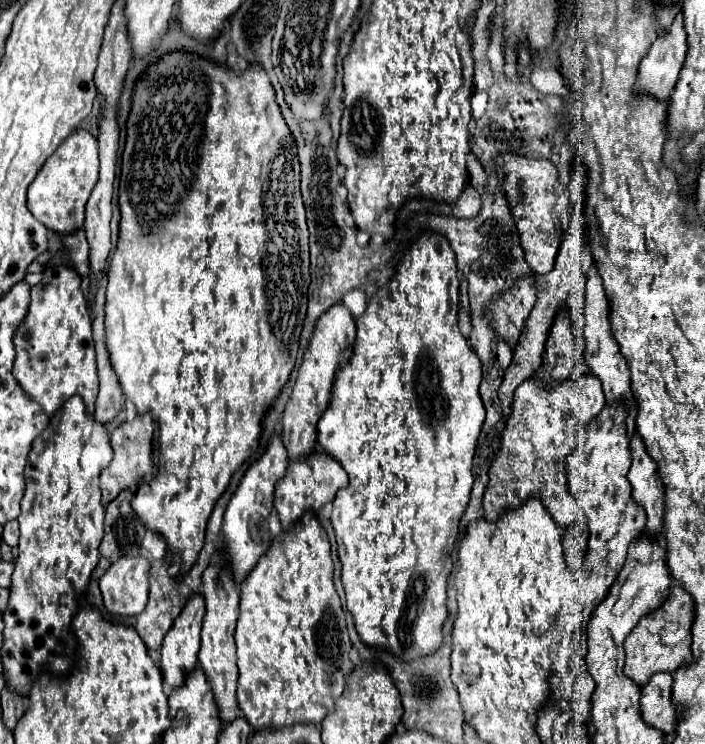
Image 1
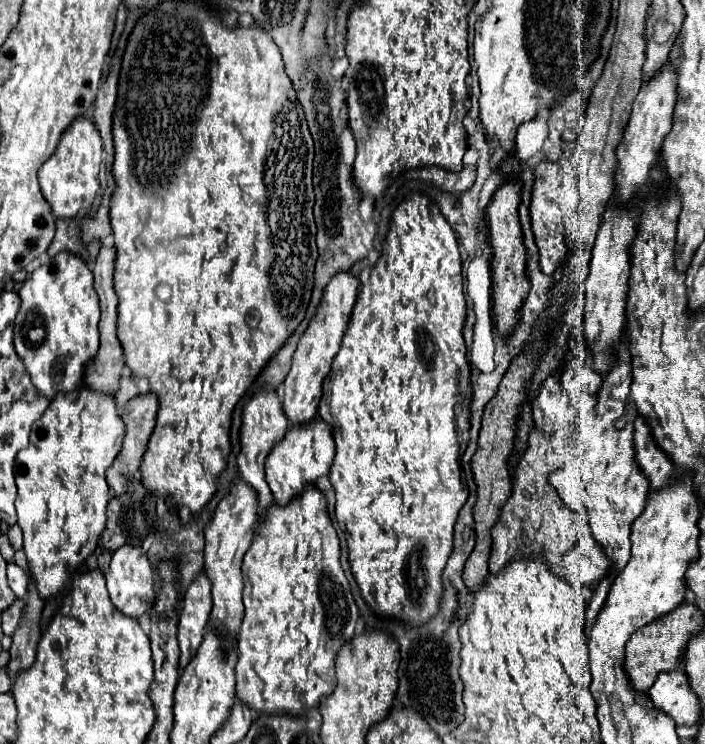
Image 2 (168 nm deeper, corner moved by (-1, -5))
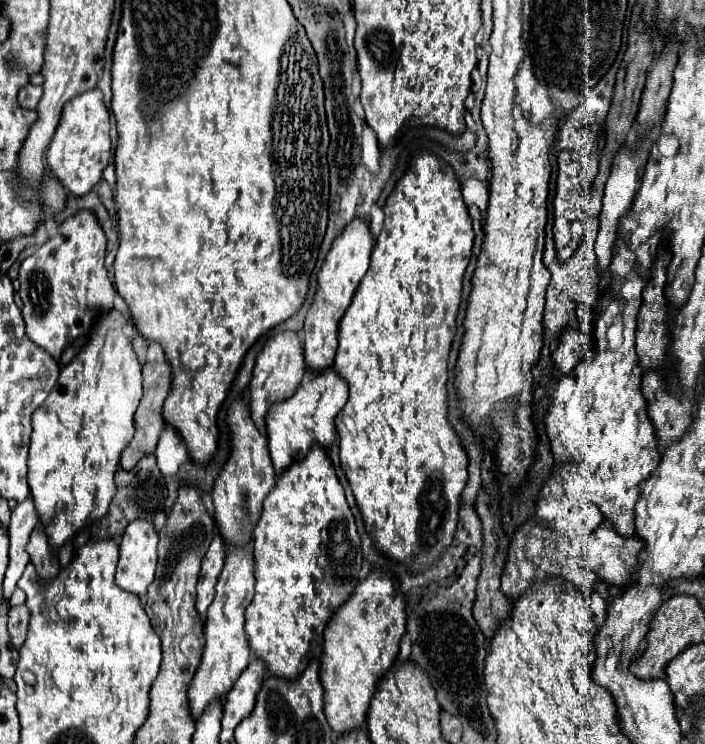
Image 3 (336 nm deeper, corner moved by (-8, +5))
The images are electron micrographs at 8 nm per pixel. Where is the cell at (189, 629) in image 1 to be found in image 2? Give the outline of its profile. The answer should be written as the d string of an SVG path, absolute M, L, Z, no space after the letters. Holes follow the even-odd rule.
M199 574L185 592L181 606L179 632L177 632L177 640L181 648L179 670L183 670L191 662L197 648L201 646L209 622L209 614L211 614L211 582L207 580L205 574Z

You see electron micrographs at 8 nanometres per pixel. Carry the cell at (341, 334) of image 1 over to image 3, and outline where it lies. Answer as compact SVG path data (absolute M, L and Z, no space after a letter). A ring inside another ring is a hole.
M354 218L340 236L332 242L326 260L318 272L318 290L314 294L314 302L308 310L308 316L304 320L302 338L304 338L304 356L308 368L314 372L320 372L322 368L328 368L334 364L334 354L338 348L338 322L344 316L348 304L352 302L352 296L362 280L362 276L368 270L370 254L374 248L374 238L370 232L370 224L364 218Z

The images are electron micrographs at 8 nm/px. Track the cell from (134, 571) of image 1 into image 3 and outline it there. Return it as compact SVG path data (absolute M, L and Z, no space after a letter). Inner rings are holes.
M132 520L122 534L116 584L122 590L146 596L156 570L158 532L150 520Z

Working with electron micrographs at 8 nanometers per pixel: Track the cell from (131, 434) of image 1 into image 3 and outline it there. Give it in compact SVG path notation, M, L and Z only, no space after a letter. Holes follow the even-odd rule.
M162 360L162 362L146 362L142 374L144 374L144 396L142 396L142 402L140 402L140 406L136 410L136 416L134 416L136 432L134 432L134 438L130 440L130 444L126 446L126 450L120 456L120 466L124 470L132 470L142 456L152 454L156 450L156 444L158 444L158 438L160 438L160 432L162 432L162 426L164 426L162 406L164 406L164 400L166 400L166 396L170 392L170 378L172 378L170 364L166 360Z

